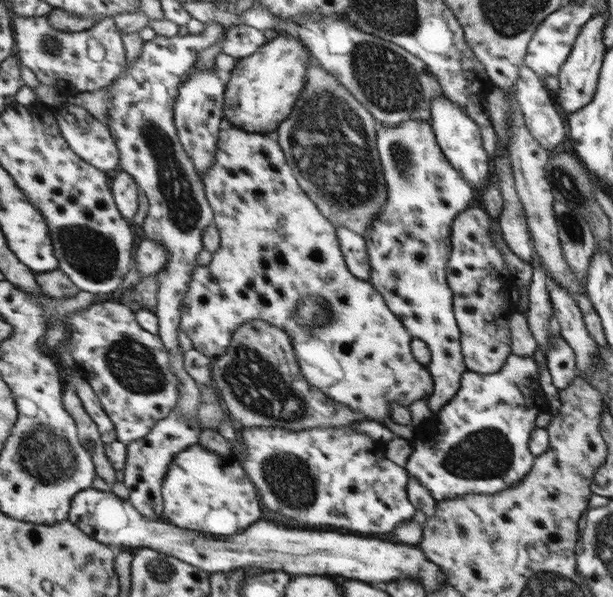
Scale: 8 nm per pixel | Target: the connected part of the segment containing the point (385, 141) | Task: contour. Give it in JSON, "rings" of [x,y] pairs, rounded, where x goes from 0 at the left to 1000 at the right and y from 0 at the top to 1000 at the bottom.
{"rings":[[[664,201],[644,213],[622,214],[615,221],[615,231],[635,322],[625,355],[612,363],[605,384],[599,384],[594,395],[604,441],[600,472],[623,496],[630,513],[656,536],[674,568],[687,570],[701,581],[703,606],[698,620],[706,628],[708,657],[698,670],[698,680],[708,693],[746,663],[755,625],[762,621],[750,578],[750,554],[739,523],[741,489],[729,474],[728,449],[736,425],[734,395],[739,370],[749,355],[777,340],[778,320],[772,318],[762,298],[755,298],[755,291],[729,268],[700,204]]]}

